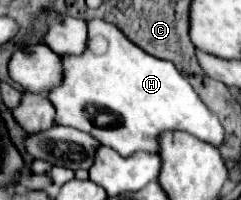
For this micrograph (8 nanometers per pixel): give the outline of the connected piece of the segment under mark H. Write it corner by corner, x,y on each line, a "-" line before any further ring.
89,20
87,22
87,48
79,56
61,56
63,78
61,84
49,90
49,100
55,106
55,122
61,126
71,126
81,132
91,134
103,146
117,150
121,156
129,156
137,150
157,152
157,136
163,130
183,130
197,136
203,142
219,146
225,132
219,124
219,118
199,100
191,84
179,74
179,70
165,60
153,58
137,44
133,44
115,24
105,20

